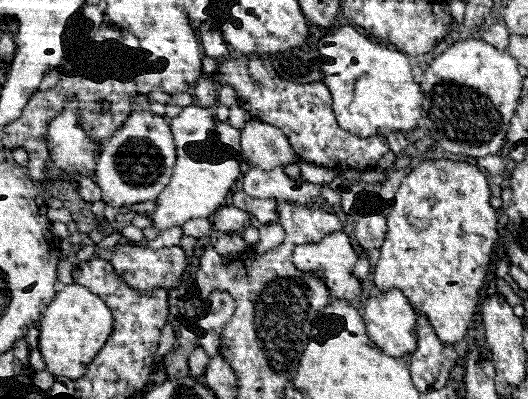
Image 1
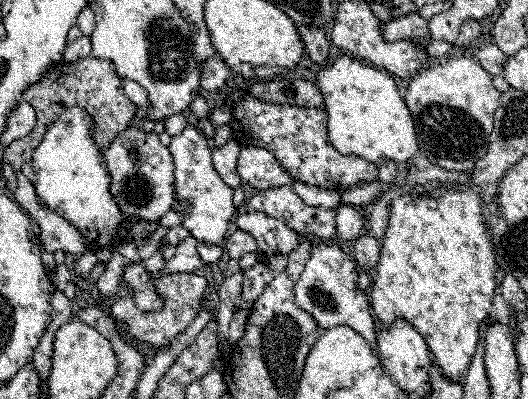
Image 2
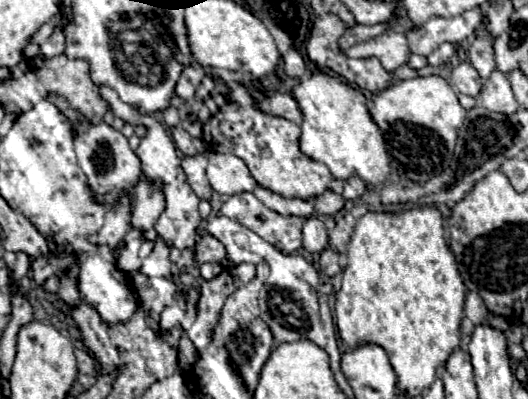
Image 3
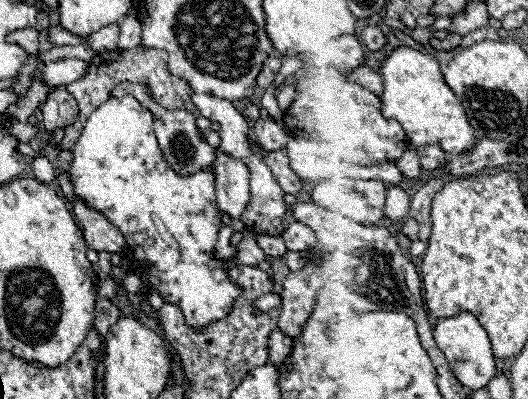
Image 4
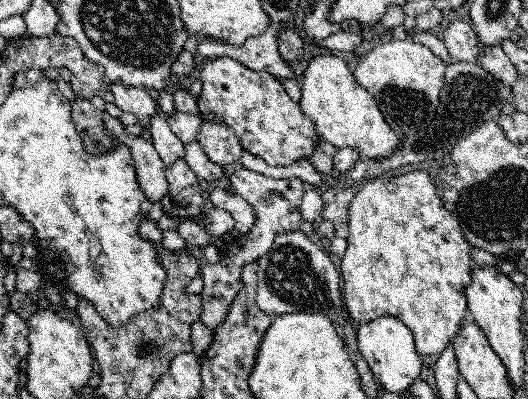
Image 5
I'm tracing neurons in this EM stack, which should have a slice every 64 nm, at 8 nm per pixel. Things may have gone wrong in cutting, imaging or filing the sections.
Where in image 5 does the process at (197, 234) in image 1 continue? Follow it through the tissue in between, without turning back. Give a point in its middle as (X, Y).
(191, 233)

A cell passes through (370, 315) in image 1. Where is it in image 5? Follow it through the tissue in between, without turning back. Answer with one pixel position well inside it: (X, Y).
(388, 345)

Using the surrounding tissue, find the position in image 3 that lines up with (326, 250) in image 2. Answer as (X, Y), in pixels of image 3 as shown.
(289, 260)

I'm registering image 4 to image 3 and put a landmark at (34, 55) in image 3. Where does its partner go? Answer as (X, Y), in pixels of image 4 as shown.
(107, 52)

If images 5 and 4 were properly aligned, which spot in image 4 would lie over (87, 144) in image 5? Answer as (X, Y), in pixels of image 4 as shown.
(175, 154)

